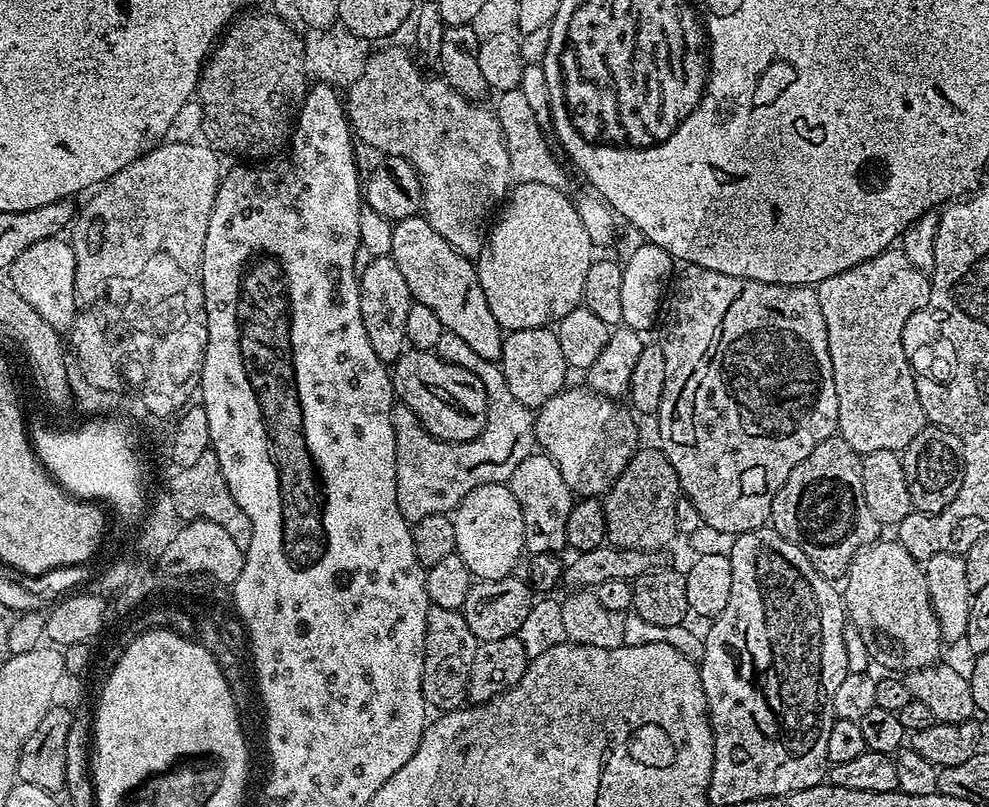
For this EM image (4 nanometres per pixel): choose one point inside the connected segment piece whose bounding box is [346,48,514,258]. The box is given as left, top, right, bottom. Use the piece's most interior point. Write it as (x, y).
(459, 149)

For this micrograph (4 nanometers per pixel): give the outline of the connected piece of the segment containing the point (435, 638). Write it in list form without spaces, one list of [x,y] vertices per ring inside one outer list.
[[[431,606],[426,614],[426,630],[424,631],[424,661],[422,662],[422,694],[424,703],[429,709],[437,708],[437,713],[454,712],[458,708],[465,707],[468,700],[468,683],[470,682],[470,666],[474,666],[474,654],[478,642],[474,633],[466,623],[463,611],[442,610],[442,606]]]

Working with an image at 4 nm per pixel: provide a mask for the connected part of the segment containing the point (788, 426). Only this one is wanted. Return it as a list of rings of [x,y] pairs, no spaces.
[[[688,264],[685,272],[675,277],[674,283],[670,288],[670,295],[666,300],[666,315],[664,320],[664,340],[659,341],[660,349],[666,354],[666,386],[662,390],[662,402],[658,419],[660,419],[660,441],[658,447],[664,453],[664,457],[670,462],[670,466],[674,466],[676,477],[680,483],[680,491],[690,502],[694,502],[694,506],[698,510],[701,521],[705,525],[708,524],[716,532],[732,532],[731,534],[739,534],[741,532],[755,532],[757,528],[763,528],[769,523],[772,515],[772,503],[778,494],[778,490],[786,482],[786,478],[790,478],[790,474],[794,470],[794,466],[798,466],[798,462],[802,462],[810,454],[810,450],[814,450],[814,446],[818,446],[818,442],[826,442],[832,436],[837,435],[840,423],[838,422],[838,394],[834,386],[834,370],[832,369],[832,359],[830,358],[830,346],[828,345],[828,331],[826,330],[826,322],[822,318],[822,306],[818,306],[818,298],[815,291],[808,286],[797,286],[794,284],[763,284],[760,280],[747,280],[744,276],[731,276],[725,272],[718,270],[710,270],[703,268],[697,264]]]

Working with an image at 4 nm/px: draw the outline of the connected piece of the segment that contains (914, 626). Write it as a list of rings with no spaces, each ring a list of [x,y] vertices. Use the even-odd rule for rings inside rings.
[[[881,538],[861,548],[852,559],[844,582],[842,603],[847,619],[862,634],[862,642],[866,642],[866,650],[875,663],[877,660],[884,670],[901,668],[904,674],[937,663],[942,645],[940,623],[928,597],[921,565],[900,543]]]

